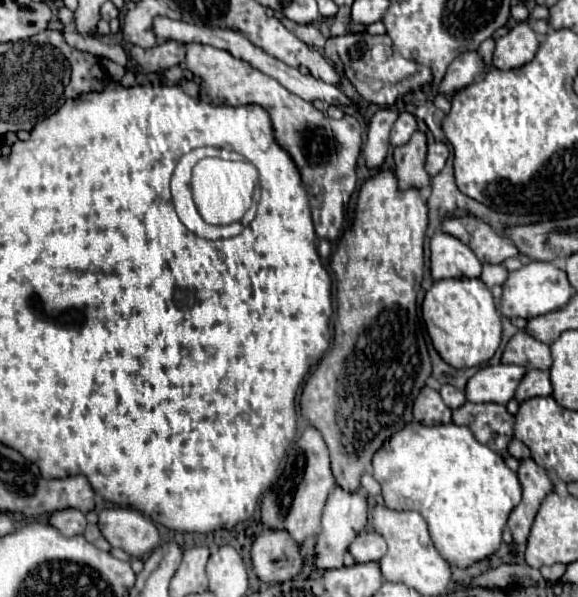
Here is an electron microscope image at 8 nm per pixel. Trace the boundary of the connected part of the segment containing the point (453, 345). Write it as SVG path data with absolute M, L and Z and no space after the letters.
M480 278L434 282L424 296L422 316L434 348L450 366L456 368L480 366L488 362L500 346L500 336L502 336L500 314L494 306L492 292Z

